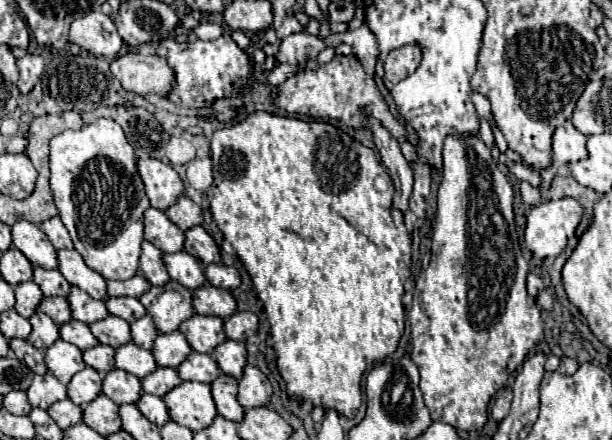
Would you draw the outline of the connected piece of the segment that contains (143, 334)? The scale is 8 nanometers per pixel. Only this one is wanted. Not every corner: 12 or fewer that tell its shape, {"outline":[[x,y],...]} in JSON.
{"outline":[[150,315],[130,323],[132,341],[152,349],[158,331]]}

